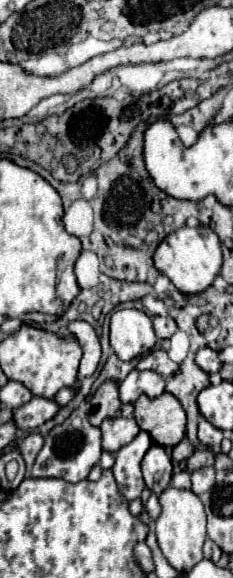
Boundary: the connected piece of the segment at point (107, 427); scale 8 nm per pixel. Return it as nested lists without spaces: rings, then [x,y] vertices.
[[[124,417],[104,419],[100,429],[102,429],[102,449],[110,453],[116,453],[120,447],[128,445],[140,431],[134,419],[124,419]]]

